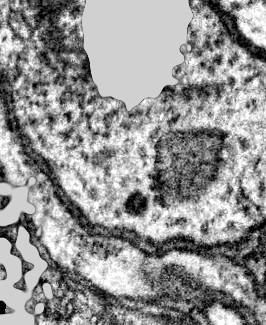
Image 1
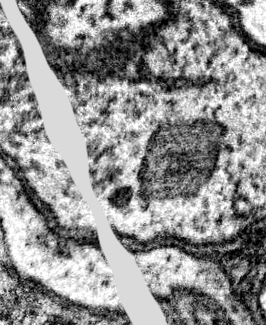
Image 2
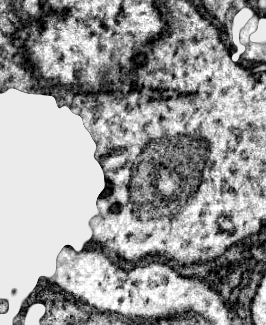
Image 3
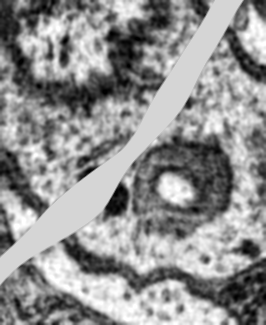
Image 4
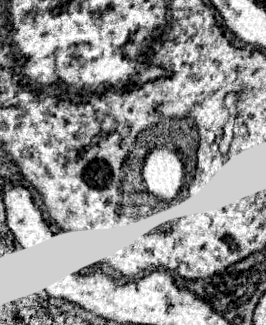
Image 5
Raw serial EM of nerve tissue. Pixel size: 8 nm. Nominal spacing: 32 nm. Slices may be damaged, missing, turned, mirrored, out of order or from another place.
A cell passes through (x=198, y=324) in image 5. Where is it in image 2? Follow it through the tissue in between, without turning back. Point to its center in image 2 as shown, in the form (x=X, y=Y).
(x=74, y=270)

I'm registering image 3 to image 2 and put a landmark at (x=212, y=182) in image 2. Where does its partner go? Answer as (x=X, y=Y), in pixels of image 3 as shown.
(x=196, y=198)

